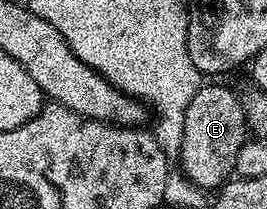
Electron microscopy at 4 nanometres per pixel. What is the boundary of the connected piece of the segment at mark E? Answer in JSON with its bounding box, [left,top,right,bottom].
[179,82,247,190]

